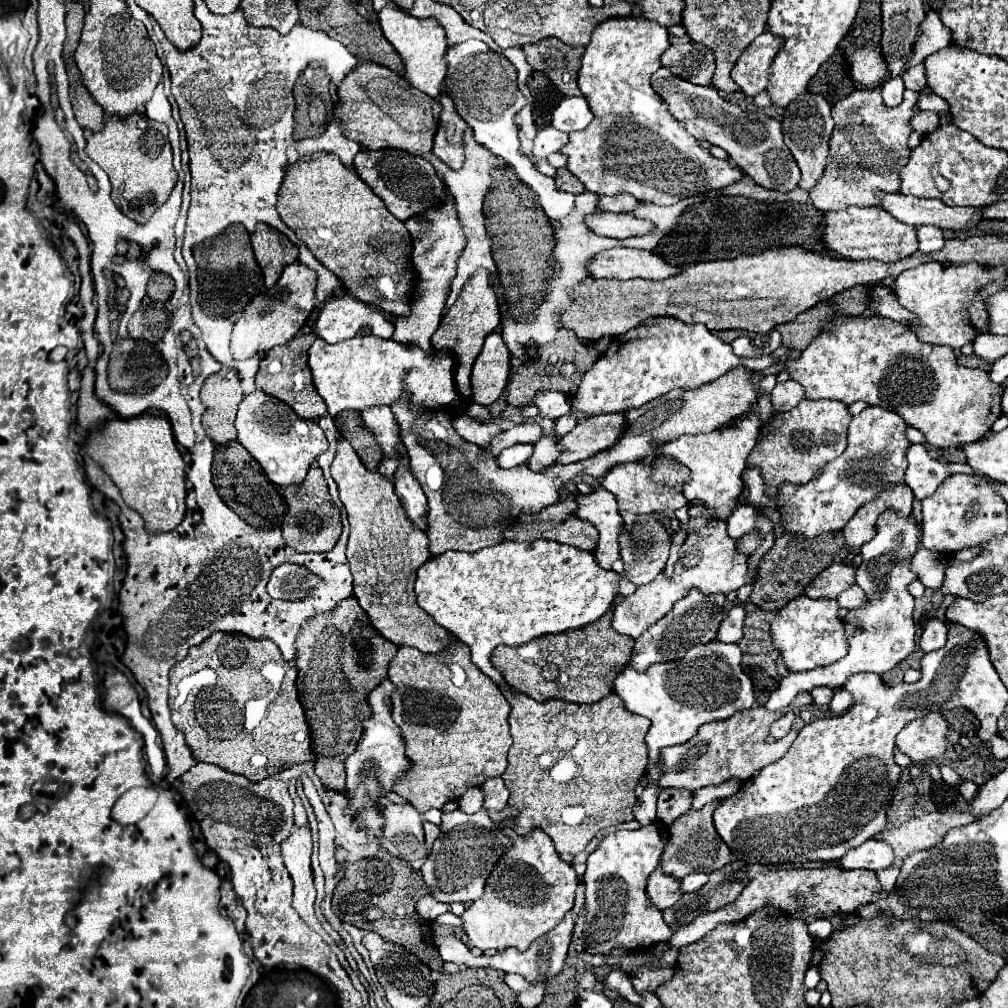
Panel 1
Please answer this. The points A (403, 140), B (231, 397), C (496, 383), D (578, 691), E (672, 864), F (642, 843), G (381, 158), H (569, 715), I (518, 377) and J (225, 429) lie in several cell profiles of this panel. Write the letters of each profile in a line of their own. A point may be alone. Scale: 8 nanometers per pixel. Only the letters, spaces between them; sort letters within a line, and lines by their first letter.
A
B J
C
D
E
F
G
H
I

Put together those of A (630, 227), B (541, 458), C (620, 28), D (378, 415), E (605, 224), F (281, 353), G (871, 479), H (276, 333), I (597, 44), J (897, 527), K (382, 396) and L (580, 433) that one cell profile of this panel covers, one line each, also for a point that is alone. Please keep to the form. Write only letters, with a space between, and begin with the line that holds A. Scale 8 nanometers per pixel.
A E
B
C I
D
F
G
H
J
K
L

